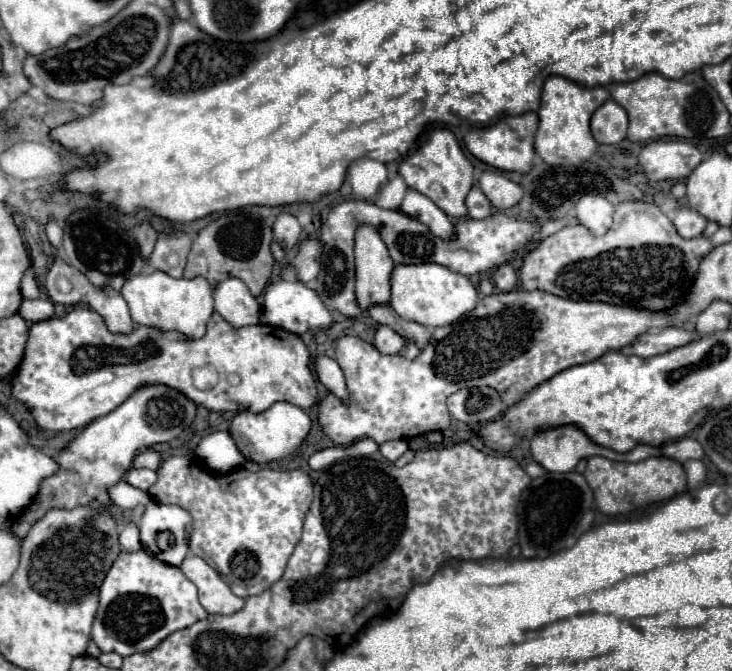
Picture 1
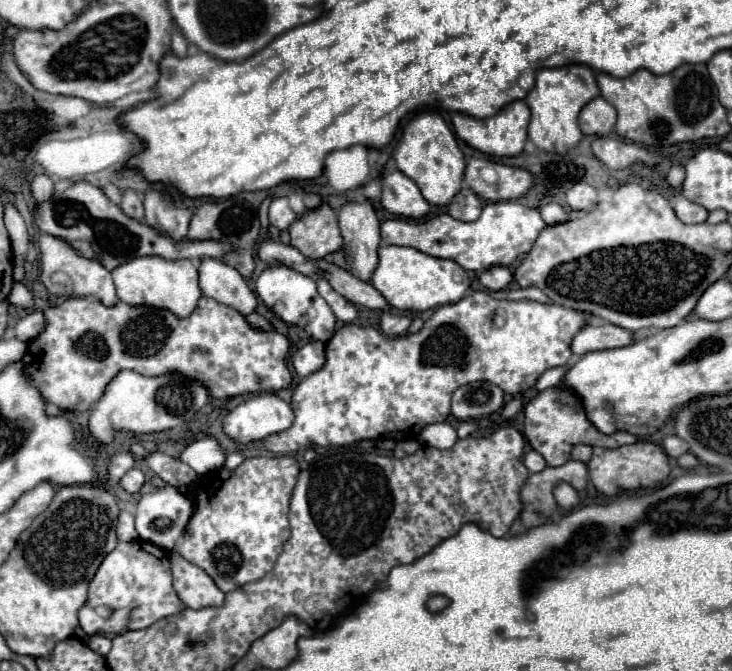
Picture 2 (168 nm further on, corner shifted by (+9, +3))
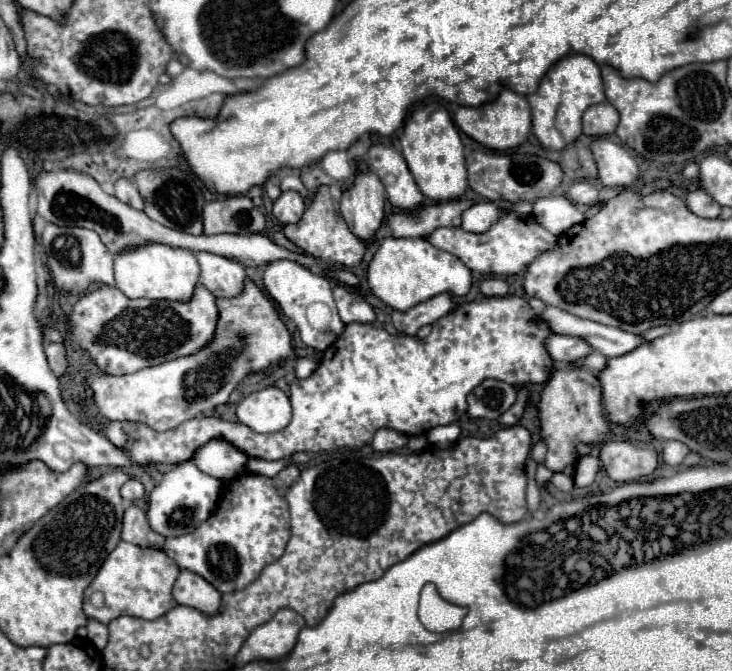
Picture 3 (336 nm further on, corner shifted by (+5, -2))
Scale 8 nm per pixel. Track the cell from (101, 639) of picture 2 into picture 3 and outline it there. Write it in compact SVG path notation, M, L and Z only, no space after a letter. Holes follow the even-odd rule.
M88 619L86 629L88 629L88 639L96 645L98 651L102 651L106 647L106 641L108 641L108 627L94 621L94 619Z

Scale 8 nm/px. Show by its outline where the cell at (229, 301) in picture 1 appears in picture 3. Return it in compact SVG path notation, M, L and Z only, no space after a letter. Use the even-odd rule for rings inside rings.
M196 253L200 263L200 283L214 295L214 297L236 297L244 289L246 271L240 263L230 261L226 257L214 253Z

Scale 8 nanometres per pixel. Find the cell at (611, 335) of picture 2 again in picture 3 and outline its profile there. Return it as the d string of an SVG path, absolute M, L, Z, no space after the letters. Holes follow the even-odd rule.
M566 335L548 337L546 349L556 363L576 363L592 353L586 341L578 341L578 337L566 337Z

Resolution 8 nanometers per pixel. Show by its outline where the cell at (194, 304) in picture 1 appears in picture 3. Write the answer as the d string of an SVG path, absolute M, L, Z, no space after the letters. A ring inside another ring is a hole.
M150 243L146 247L130 249L114 257L116 287L130 299L168 299L190 301L200 279L200 265L196 255L186 249L174 249L168 245Z

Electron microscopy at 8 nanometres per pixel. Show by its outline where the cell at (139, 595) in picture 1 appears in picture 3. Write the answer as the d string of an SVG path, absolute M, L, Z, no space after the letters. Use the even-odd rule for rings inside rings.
M120 541L118 547L108 555L104 565L100 567L92 585L86 589L84 613L88 619L96 619L96 621L102 621L102 619L112 621L114 617L122 617L122 615L130 615L130 617L138 617L138 619L146 619L146 621L158 619L158 617L166 615L170 611L170 607L174 609L178 605L172 597L172 585L174 585L178 573L180 573L178 565L162 549L142 549L138 545ZM94 591L100 591L106 599L104 617L100 615L102 609L92 607L92 603L90 603L90 595Z

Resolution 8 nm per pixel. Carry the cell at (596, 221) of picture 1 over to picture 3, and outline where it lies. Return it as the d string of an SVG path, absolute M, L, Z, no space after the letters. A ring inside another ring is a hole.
M576 181L572 183L570 191L568 191L568 199L576 205L582 205L582 207L594 207L600 203L600 197L598 197L598 189L588 183L588 181Z

